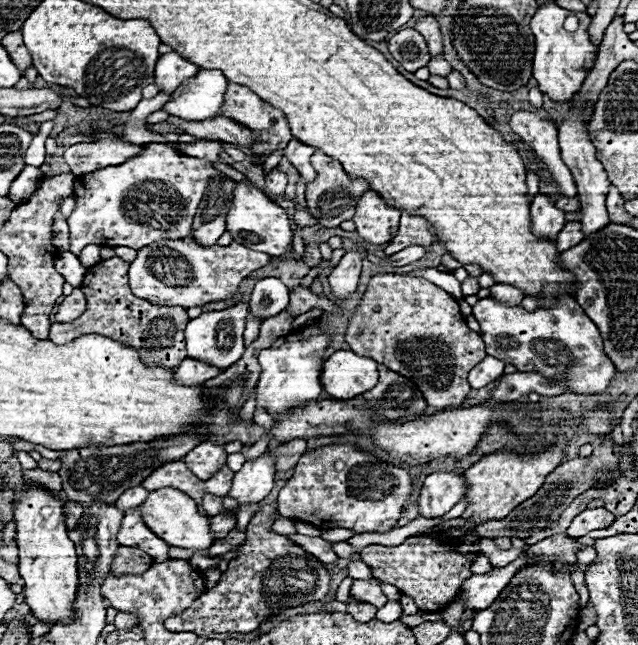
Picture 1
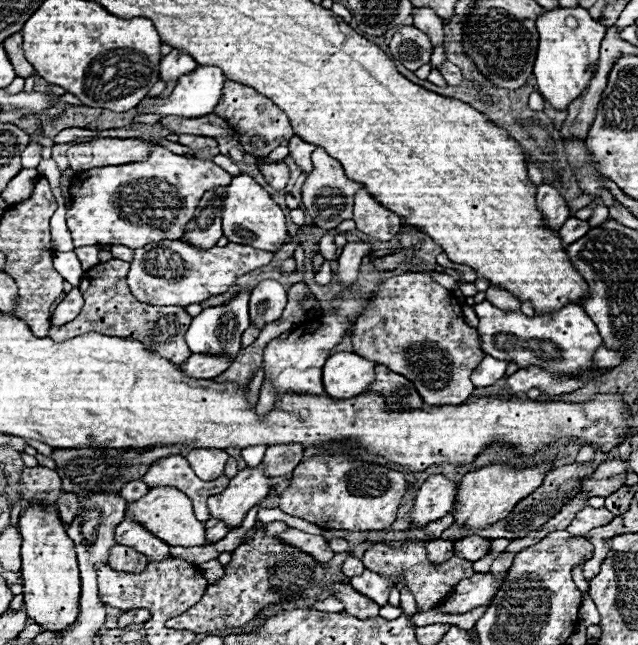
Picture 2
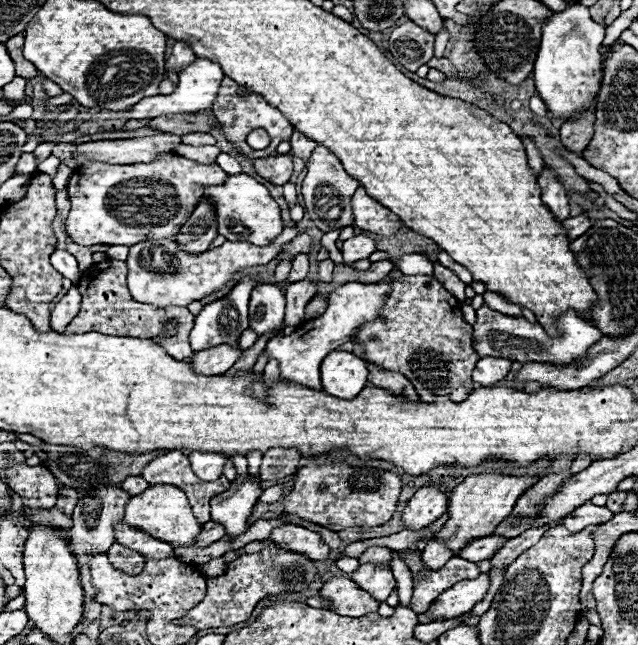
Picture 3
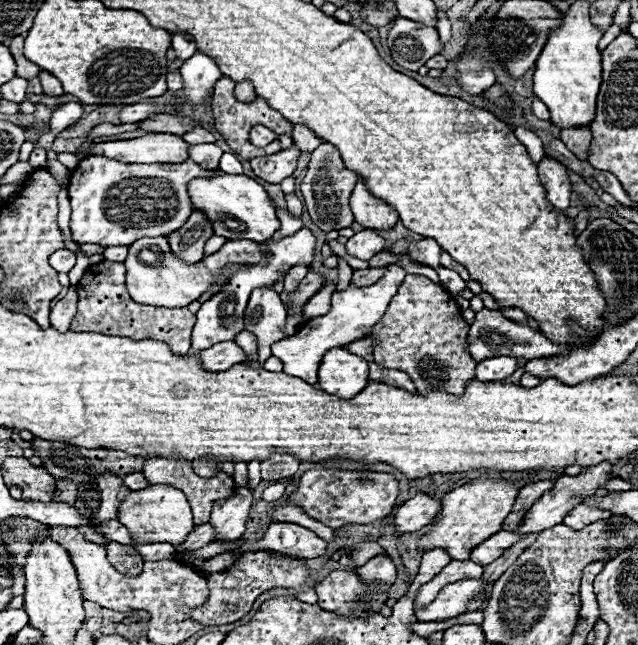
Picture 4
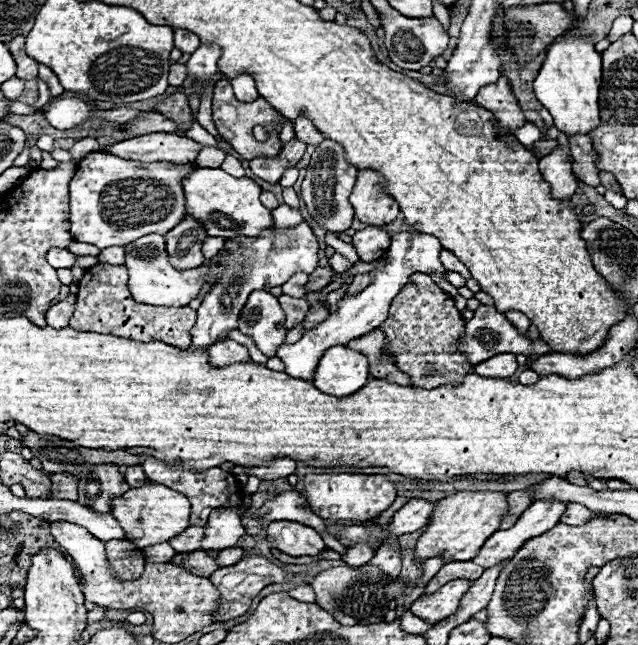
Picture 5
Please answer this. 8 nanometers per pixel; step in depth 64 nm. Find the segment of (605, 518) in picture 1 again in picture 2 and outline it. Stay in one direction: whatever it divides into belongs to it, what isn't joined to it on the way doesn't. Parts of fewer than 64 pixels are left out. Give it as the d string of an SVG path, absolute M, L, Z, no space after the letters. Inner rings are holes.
M584 506L576 518L572 520L572 524L566 528L572 536L584 536L586 532L590 532L592 528L604 526L614 518L612 512L608 512L606 508L592 508L592 506Z

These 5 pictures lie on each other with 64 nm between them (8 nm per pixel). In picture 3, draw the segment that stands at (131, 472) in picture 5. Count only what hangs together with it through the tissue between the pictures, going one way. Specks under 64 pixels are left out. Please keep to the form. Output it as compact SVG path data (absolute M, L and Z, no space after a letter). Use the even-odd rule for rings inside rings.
M130 476L128 480L124 480L122 484L124 492L128 492L130 496L138 496L140 492L144 492L148 488L148 482L142 476Z

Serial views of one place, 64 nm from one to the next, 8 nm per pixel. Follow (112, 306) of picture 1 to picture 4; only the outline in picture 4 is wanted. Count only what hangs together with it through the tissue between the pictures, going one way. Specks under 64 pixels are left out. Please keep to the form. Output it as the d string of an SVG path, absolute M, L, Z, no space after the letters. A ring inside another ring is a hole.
M98 262L92 264L78 282L78 314L74 316L70 330L74 332L108 332L108 336L128 336L134 340L160 340L170 346L176 356L188 354L190 332L196 316L188 308L158 308L148 304L136 304L126 290L126 268L122 262Z

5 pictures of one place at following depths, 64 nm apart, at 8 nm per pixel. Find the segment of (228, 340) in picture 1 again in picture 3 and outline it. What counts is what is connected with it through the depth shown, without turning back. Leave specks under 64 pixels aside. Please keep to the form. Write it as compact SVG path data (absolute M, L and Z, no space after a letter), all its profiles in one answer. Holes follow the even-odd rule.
M242 278L232 292L228 292L222 300L216 300L200 310L194 318L194 328L190 332L190 346L194 352L214 348L216 344L232 344L238 346L240 334L248 328L248 298L254 288L254 278Z

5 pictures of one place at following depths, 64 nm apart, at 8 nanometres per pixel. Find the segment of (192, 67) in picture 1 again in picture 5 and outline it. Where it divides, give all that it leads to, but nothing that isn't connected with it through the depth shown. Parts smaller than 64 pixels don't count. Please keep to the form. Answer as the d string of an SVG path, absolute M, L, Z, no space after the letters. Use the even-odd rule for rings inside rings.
M174 30L174 46L182 52L182 54L192 54L198 46L200 46L200 40L196 34L188 32L188 30Z

